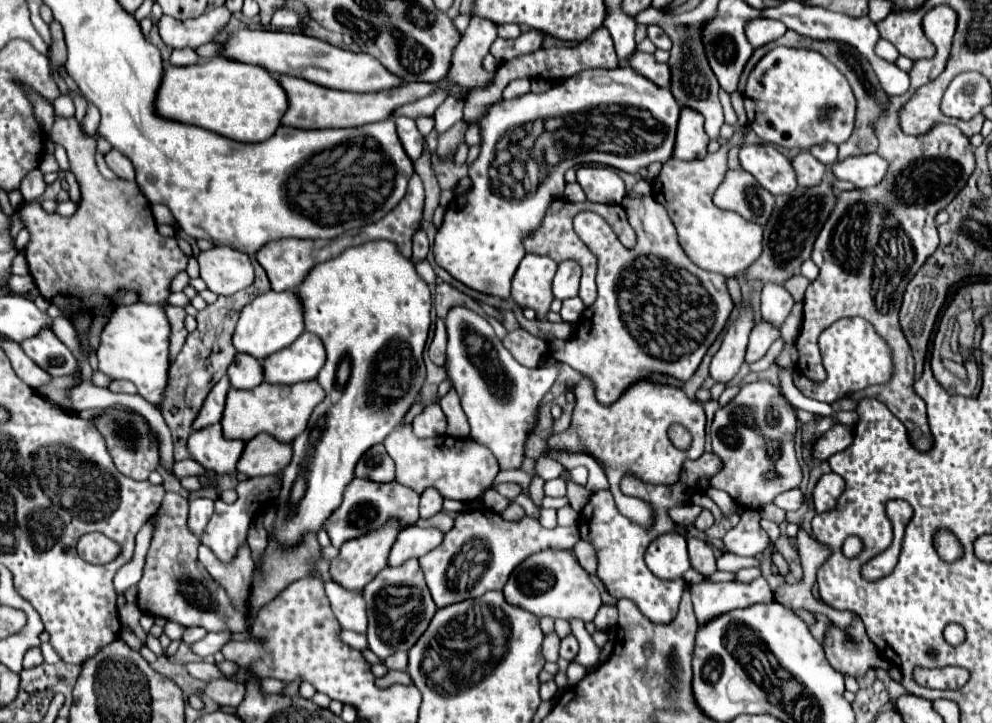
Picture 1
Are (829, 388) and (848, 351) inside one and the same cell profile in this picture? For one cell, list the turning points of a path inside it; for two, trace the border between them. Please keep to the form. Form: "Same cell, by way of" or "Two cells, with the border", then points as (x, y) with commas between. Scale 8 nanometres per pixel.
Same cell, by way of (833, 381)

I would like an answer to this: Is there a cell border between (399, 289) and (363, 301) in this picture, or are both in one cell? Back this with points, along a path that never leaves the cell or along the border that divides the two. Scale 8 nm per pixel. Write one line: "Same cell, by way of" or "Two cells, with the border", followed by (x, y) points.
Same cell, by way of (381, 301)

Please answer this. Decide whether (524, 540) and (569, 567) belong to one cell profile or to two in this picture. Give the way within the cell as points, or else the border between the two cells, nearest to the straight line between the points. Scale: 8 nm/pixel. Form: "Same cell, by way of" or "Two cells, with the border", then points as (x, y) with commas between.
Two cells, with the border (503, 590), (512, 571), (520, 563), (528, 559), (530, 555), (545, 551), (547, 548), (564, 548), (572, 551)

